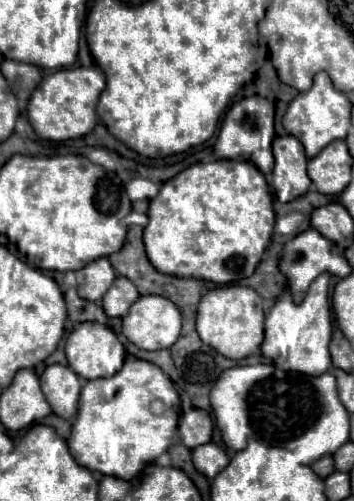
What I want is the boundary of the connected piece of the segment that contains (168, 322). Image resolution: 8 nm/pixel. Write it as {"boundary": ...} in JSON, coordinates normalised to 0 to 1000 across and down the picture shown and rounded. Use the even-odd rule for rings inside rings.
{"boundary":[[[404,589],[347,633],[347,669],[410,701],[483,693],[511,665],[511,625],[466,593]]]}

